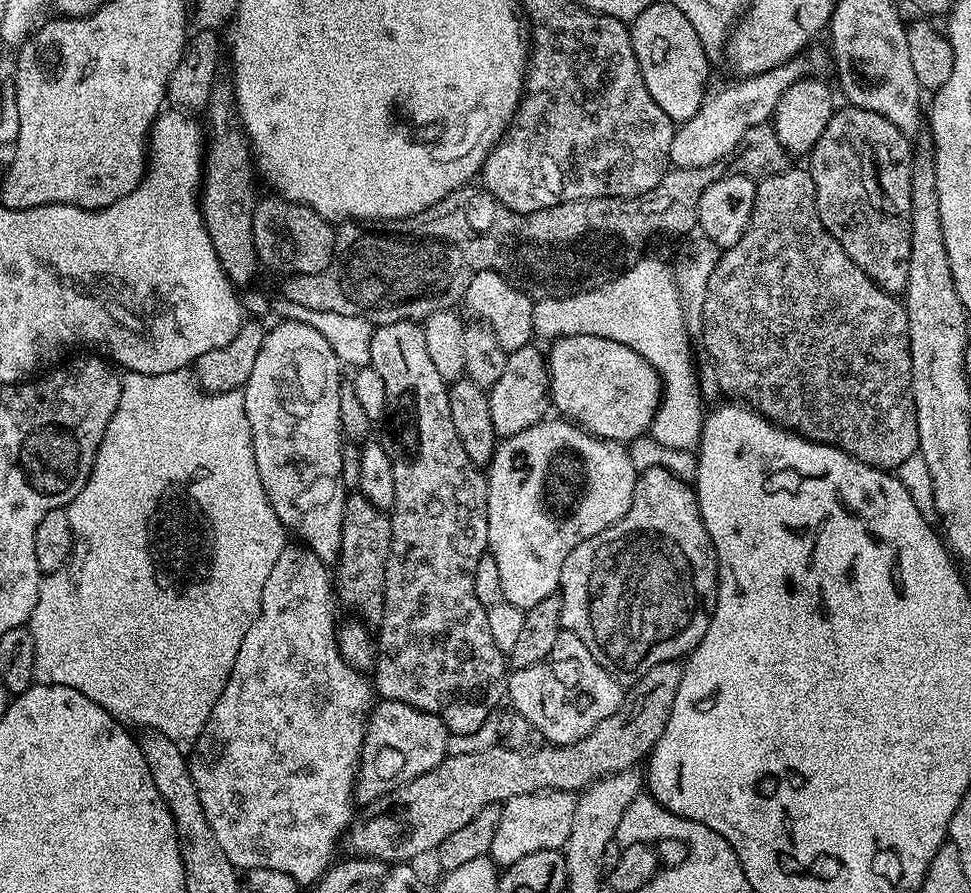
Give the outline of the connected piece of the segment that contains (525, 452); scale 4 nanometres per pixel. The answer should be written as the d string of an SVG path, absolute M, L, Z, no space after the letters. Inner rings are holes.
M543 418L528 429L505 436L497 443L492 463L486 469L487 551L494 562L498 562L498 574L502 577L501 597L523 610L537 606L548 596L556 596L560 587L560 571L570 550L621 520L632 505L638 468L632 465L632 456L624 449L627 447L577 424Z

